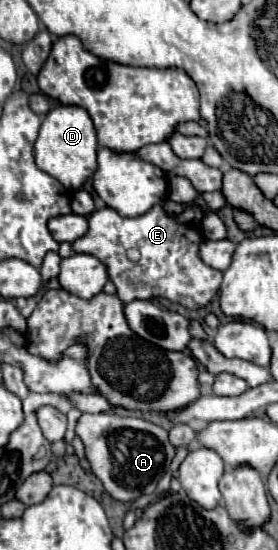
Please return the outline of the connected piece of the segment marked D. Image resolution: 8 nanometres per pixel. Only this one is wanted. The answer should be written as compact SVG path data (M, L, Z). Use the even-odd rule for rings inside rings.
M56 106L52 108L40 128L34 144L34 156L40 170L54 176L66 190L78 190L98 168L96 164L98 140L88 112L80 106Z

